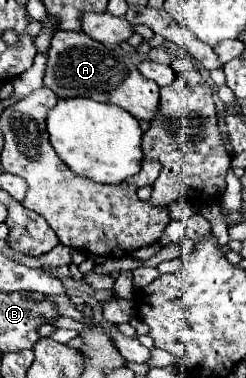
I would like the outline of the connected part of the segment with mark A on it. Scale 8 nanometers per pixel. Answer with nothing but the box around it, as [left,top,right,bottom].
[44,31,160,121]

